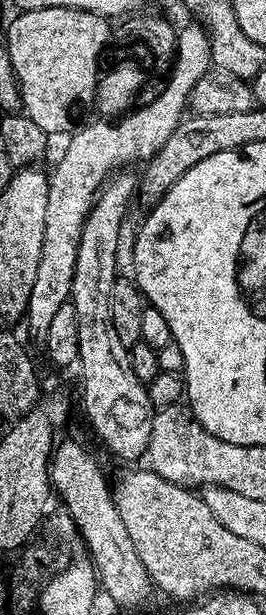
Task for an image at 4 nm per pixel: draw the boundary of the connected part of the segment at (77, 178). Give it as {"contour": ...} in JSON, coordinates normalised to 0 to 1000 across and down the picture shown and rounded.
{"contour":[[[726,39],[669,49],[654,68],[658,114],[628,140],[526,177],[508,174],[444,193],[368,193],[316,210],[286,208],[248,224],[252,237],[207,276],[188,276],[177,289],[184,324],[169,335],[169,389],[154,389],[154,428],[139,428],[139,449],[124,452],[124,473],[109,480],[94,511],[98,553],[117,553],[132,564],[162,563],[207,507],[267,486],[274,439],[289,436],[289,405],[305,402],[320,356],[402,289],[436,278],[492,272],[504,262],[549,265],[590,252],[707,182],[726,141],[741,141],[748,130],[797,117],[782,52],[759,39]]]}

